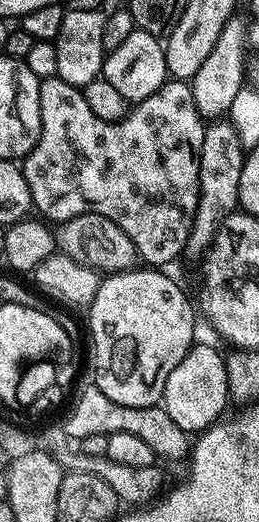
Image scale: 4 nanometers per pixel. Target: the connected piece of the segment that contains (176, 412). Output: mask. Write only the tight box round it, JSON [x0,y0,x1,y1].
[162,344,231,432]

